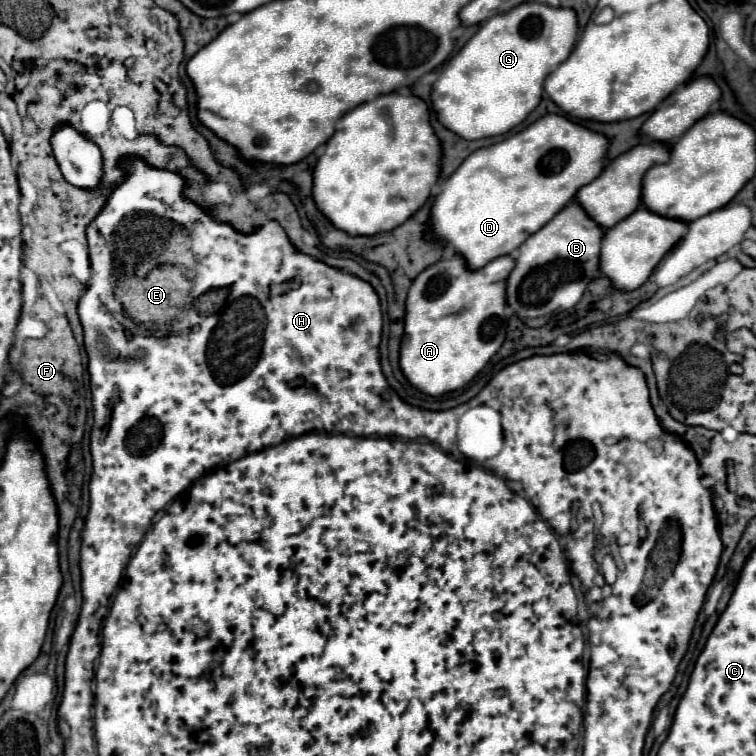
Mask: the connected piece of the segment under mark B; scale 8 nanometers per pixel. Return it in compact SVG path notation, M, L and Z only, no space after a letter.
M568 203L550 223L530 235L516 255L516 267L508 277L508 305L520 319L536 319L574 307L586 287L600 275L600 245L606 229L582 211L582 205Z

